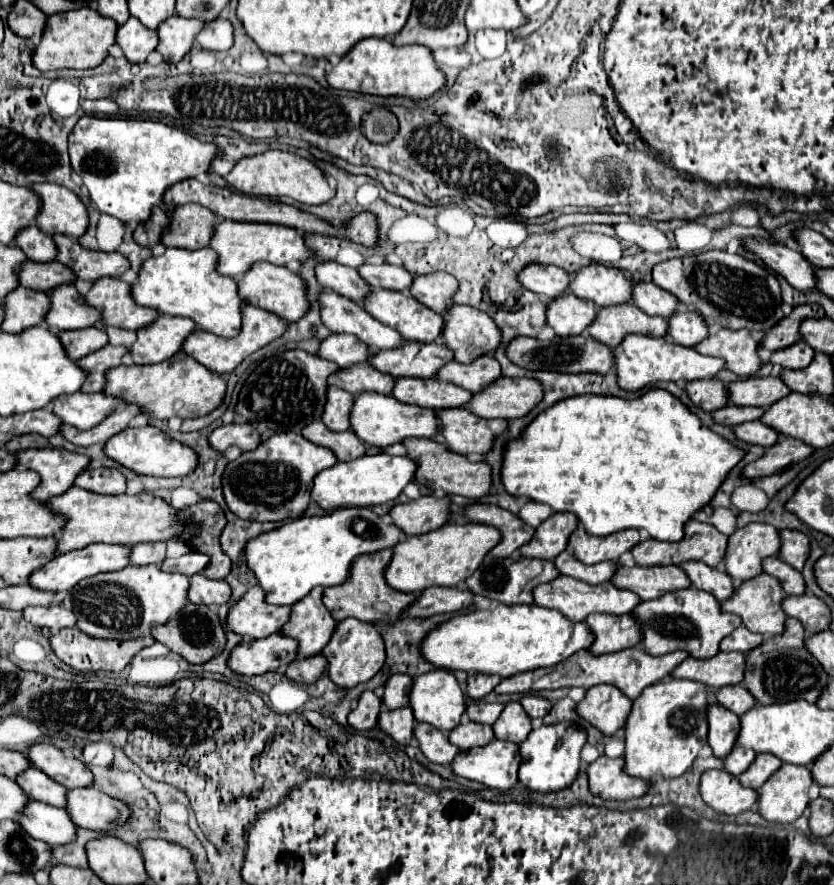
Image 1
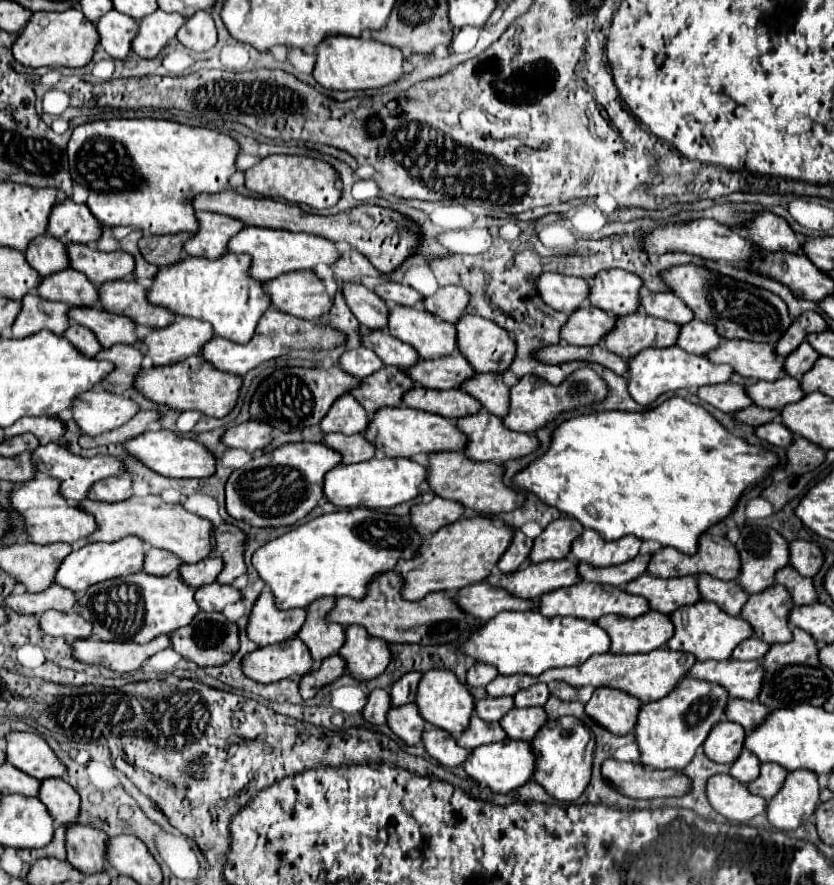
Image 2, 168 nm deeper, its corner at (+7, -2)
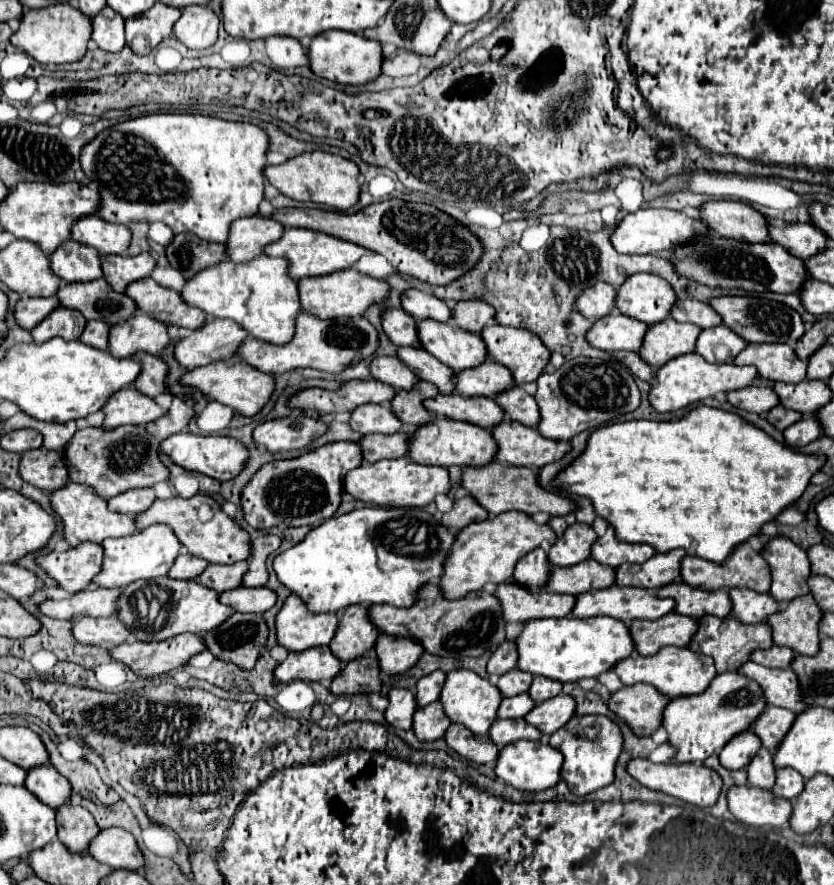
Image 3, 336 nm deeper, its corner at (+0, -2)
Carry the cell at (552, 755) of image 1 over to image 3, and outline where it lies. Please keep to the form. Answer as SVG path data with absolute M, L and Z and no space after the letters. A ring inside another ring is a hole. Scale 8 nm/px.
M575 716L573 720L569 720L561 730L557 730L551 736L549 744L565 756L565 762L561 768L563 780L567 782L569 790L573 790L577 796L585 796L589 792L605 788L615 780L615 764L623 750L623 734L621 734L619 724L613 722L611 718L607 718L607 716L581 716L581 718ZM595 722L601 724L601 734L599 734L597 742L587 740L587 736L583 734L583 730ZM577 730L581 730L581 732L577 732Z

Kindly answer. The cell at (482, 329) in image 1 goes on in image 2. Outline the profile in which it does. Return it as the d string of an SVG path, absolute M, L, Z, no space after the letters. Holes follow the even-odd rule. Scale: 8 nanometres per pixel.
M462 316L456 324L458 350L476 372L504 372L514 360L514 340L496 322L482 316Z

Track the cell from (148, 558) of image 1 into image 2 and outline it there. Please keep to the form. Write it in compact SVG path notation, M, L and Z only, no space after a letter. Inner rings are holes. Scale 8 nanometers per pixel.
M148 548L144 556L144 572L152 576L166 576L172 570L176 570L182 564L182 560L166 550L160 548Z

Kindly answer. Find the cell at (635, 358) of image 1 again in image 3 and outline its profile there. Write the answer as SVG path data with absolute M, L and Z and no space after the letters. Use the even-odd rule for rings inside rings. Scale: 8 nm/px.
M697 352L683 354L673 358L669 364L657 370L655 382L651 384L649 402L653 402L657 412L675 412L681 408L687 408L695 402L701 402L705 398L715 396L717 392L731 392L739 388L747 388L757 378L755 366L737 366L737 364L709 364L703 356Z

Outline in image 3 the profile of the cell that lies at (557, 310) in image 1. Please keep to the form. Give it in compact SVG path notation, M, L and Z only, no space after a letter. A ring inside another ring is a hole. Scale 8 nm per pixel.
M613 312L613 314L597 320L593 324L593 328L589 330L587 338L589 338L589 344L599 350L637 352L643 344L647 330L649 330L647 324L641 324L635 318L623 316L619 312Z

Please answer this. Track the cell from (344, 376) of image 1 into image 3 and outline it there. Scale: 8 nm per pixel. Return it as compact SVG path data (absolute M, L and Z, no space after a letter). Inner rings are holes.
M421 380L413 390L397 390L397 398L393 398L391 402L391 410L397 414L397 418L401 418L401 422L411 428L425 426L433 420L433 414L425 410L423 400L435 398L437 394L439 390L433 384Z

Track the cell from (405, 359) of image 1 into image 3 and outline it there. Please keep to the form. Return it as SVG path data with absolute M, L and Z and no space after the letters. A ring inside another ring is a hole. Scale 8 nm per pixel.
M487 360L481 368L463 370L457 374L455 392L461 396L487 396L495 398L497 394L515 386L515 380L503 364Z

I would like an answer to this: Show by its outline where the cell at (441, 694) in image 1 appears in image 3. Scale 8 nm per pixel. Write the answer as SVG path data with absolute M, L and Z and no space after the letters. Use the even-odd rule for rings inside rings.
M453 670L453 672L447 674L447 680L445 680L445 686L443 686L443 692L441 692L439 700L443 704L445 714L451 718L451 722L463 724L473 734L481 736L481 734L487 734L491 724L497 720L497 708L499 708L503 696L497 690L497 686L493 686L489 680L477 676L475 672L471 672L471 670Z

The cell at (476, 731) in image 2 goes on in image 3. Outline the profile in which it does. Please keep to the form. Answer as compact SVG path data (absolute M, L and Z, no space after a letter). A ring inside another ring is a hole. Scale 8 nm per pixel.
M517 718L517 720L495 720L489 730L489 736L501 750L507 744L523 740L523 738L525 740L541 740L543 734L535 726L527 724L523 718Z

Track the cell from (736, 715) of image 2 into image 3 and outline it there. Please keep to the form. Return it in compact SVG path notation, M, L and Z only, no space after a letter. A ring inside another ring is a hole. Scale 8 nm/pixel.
M767 706L761 718L757 718L757 722L751 726L751 730L761 738L763 746L769 752L775 752L781 740L785 738L785 734L789 732L789 726L793 726L793 722L795 722L795 714L791 710Z

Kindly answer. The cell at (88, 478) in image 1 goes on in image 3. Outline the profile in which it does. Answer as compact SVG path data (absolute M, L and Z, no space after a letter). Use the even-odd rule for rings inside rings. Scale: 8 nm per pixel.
M151 488L129 490L125 494L119 494L119 496L111 498L109 500L109 510L137 516L137 514L145 512L153 504L153 500L155 500L155 492Z

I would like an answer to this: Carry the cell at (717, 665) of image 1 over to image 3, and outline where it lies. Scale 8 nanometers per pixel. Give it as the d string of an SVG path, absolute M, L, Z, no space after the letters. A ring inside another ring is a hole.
M747 662L741 668L741 672L745 676L753 678L753 682L757 682L763 688L767 704L793 710L795 714L801 714L807 708L807 704L803 702L803 696L801 696L799 678L791 668L769 670L755 662Z

